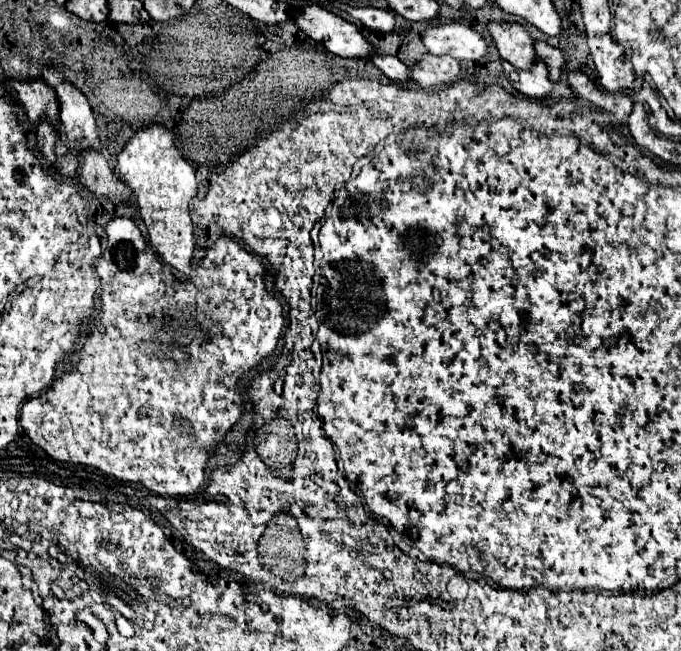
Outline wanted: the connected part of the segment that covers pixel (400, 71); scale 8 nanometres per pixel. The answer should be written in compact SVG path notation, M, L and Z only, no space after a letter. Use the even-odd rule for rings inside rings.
M374 53L374 55L370 55L370 61L394 83L404 83L410 77L410 69L394 55Z

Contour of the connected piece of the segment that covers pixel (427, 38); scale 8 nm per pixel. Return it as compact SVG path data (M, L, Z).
M462 23L426 27L420 31L420 39L432 55L450 55L458 61L478 61L488 51L484 37Z

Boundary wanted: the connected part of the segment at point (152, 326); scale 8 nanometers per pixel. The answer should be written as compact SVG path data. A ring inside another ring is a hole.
M114 217L106 225L106 237L108 237L108 243L106 243L106 249L102 253L102 271L114 271L116 273L114 275L114 289L108 287L108 289L104 289L100 293L100 299L102 299L100 311L102 311L102 315L90 325L90 333L88 333L86 341L82 343L78 363L74 365L74 373L70 373L72 377L66 371L66 373L58 375L54 379L54 383L46 391L42 391L40 395L28 399L24 403L24 407L22 407L20 425L24 427L24 433L32 439L32 443L36 443L40 449L44 449L54 461L70 463L70 465L94 467L94 469L100 469L102 473L112 475L112 477L116 477L120 481L138 483L138 485L146 487L148 491L152 491L156 495L162 495L162 497L186 497L186 495L196 493L204 485L204 469L206 469L206 463L208 463L208 455L214 453L216 445L224 439L224 435L236 425L236 421L244 413L244 401L242 401L242 395L238 391L240 377L246 371L250 371L252 367L256 367L264 357L270 357L274 353L274 349L278 347L278 341L280 341L280 335L282 335L282 329L284 329L282 305L280 305L280 301L274 295L270 295L266 291L266 285L264 285L266 267L264 267L261 258L248 252L228 236L218 239L200 260L196 271L192 271L192 275L188 277L188 281L184 279L180 283L182 285L182 297L186 297L186 300L179 300L179 304L167 296L168 269L166 269L166 275L164 275L164 263L158 259L158 255L146 255L146 239L144 239L142 231L138 229L138 225L134 223L134 219L130 219L130 217ZM196 278L202 278L201 285L196 285ZM168 309L179 313L170 322L162 321L163 312L168 311ZM216 326L220 331L212 333L211 329ZM175 348L180 348L185 354L186 359L182 359L181 362L176 363L176 361L172 361L172 358L165 356L162 356L162 358L158 357L161 353L171 351Z

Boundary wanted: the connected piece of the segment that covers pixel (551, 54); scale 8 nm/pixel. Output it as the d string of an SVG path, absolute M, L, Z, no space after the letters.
M536 41L534 43L534 51L536 51L536 57L546 63L550 81L558 83L560 75L564 73L564 69L562 69L562 65L564 65L564 53L560 49L556 49L556 47L550 47L546 41Z

